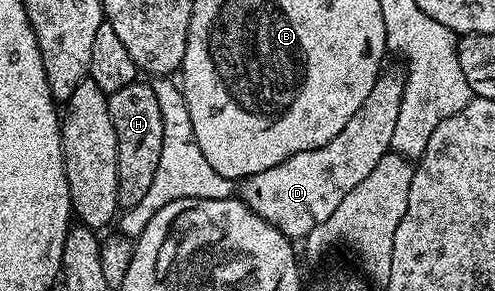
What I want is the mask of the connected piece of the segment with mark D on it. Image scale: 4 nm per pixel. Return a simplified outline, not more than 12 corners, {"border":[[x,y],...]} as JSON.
{"border":[[406,70],[378,73],[331,143],[244,178],[240,200],[305,239],[390,152]]}

